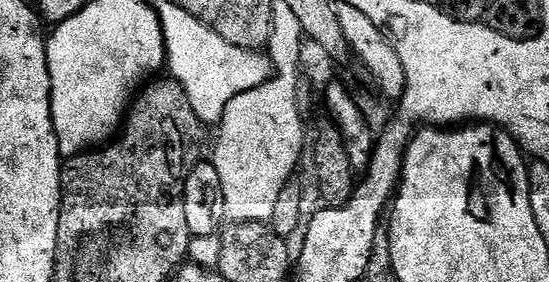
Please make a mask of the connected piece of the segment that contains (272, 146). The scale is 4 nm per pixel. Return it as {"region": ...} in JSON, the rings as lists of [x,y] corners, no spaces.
{"region":[[[250,90],[239,94],[231,103],[225,107],[225,113],[221,115],[221,122],[216,129],[217,132],[217,149],[211,156],[211,163],[215,166],[215,170],[219,170],[219,182],[223,182],[223,202],[225,203],[225,219],[235,224],[264,224],[272,221],[275,214],[275,202],[279,198],[279,190],[283,190],[283,186],[288,180],[294,179],[297,163],[299,162],[300,152],[304,148],[307,141],[305,135],[305,124],[303,116],[296,110],[296,102],[293,100],[293,92],[265,92],[269,90]]]}

